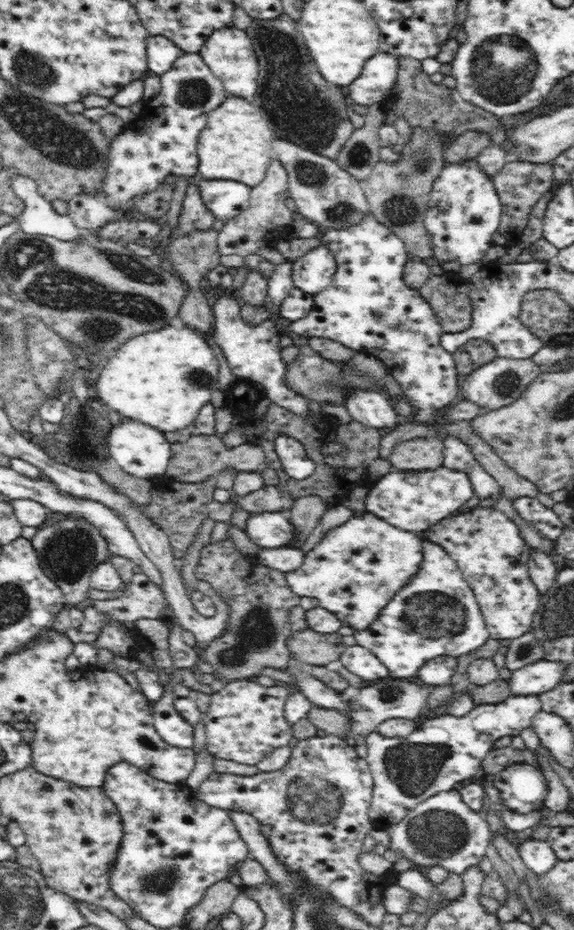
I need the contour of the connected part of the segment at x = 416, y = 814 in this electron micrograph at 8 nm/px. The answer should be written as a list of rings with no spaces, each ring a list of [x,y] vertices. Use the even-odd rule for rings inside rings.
[[[454,789],[420,802],[403,816],[402,821],[388,826],[386,831],[391,838],[389,848],[402,852],[414,866],[441,866],[459,875],[480,862],[491,841],[488,822],[480,817],[478,811],[472,810],[460,792]]]

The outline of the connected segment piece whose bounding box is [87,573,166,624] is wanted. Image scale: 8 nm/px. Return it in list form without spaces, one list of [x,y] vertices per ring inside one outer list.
[[[134,574],[120,598],[94,599],[87,603],[113,620],[133,624],[140,618],[160,618],[162,608],[166,608],[166,596],[162,594],[162,589],[146,574]]]

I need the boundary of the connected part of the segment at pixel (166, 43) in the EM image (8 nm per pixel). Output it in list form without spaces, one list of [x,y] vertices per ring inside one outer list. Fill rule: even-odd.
[[[149,35],[147,39],[148,69],[157,75],[171,70],[182,53],[184,52],[165,36]]]

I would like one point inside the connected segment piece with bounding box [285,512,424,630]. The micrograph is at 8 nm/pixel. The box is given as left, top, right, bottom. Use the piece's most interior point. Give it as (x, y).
(358, 567)

